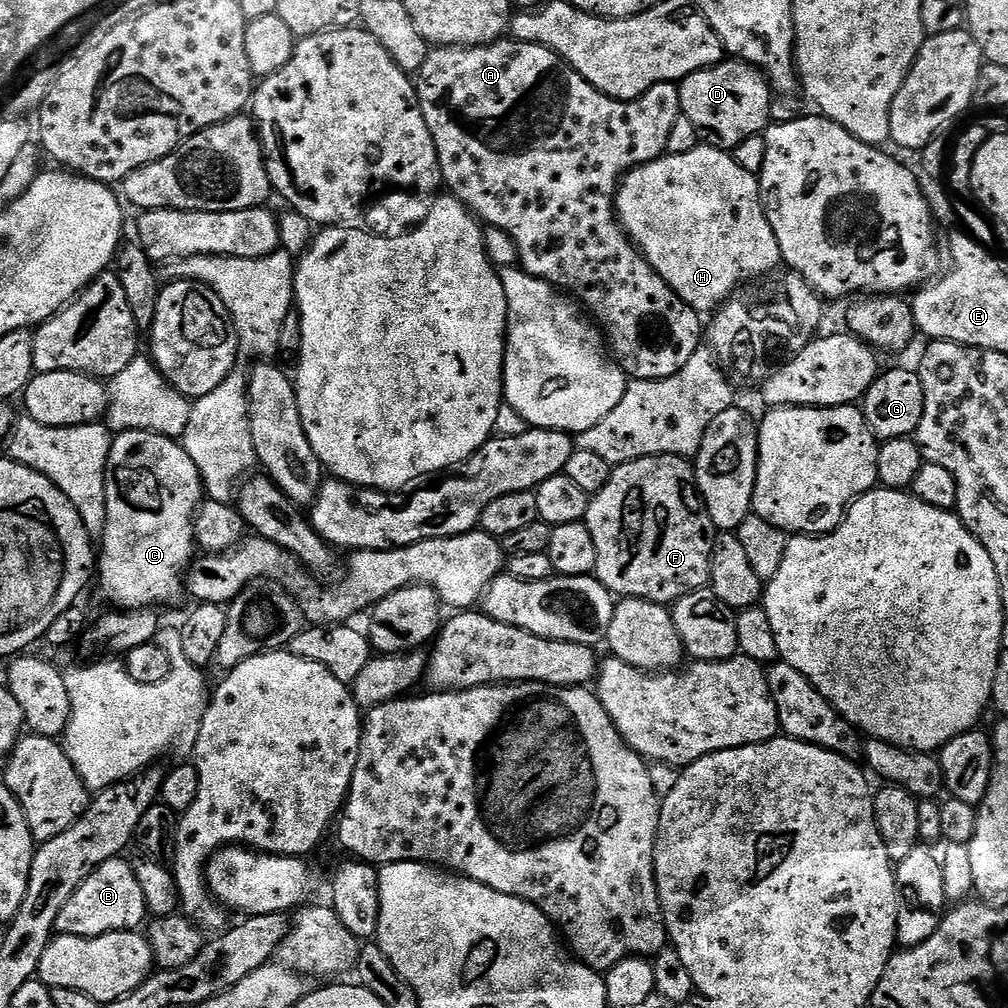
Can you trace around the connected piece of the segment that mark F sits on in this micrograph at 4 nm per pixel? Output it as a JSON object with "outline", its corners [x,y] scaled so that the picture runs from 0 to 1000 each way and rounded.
{"outline":[[[642,452],[610,461],[605,478],[584,495],[578,519],[585,526],[585,534],[589,534],[589,546],[593,546],[589,570],[612,592],[666,601],[681,589],[703,582],[706,536],[702,528],[707,522],[690,487],[688,461],[680,453]]]}

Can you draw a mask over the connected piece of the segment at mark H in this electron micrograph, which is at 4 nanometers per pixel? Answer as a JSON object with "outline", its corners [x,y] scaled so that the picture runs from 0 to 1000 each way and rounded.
{"outline":[[[691,145],[688,149],[672,155],[660,153],[653,159],[646,159],[644,163],[636,163],[635,166],[627,168],[615,180],[611,188],[613,221],[622,230],[623,237],[635,247],[635,251],[639,253],[639,257],[643,259],[644,264],[671,289],[673,296],[680,298],[689,310],[695,312],[705,311],[713,306],[718,299],[723,298],[727,290],[731,289],[735,284],[771,269],[776,262],[772,236],[768,236],[768,228],[760,216],[758,202],[754,198],[754,180],[751,172],[749,170],[741,171],[726,155],[729,154],[723,153],[717,147],[705,145]]]}

